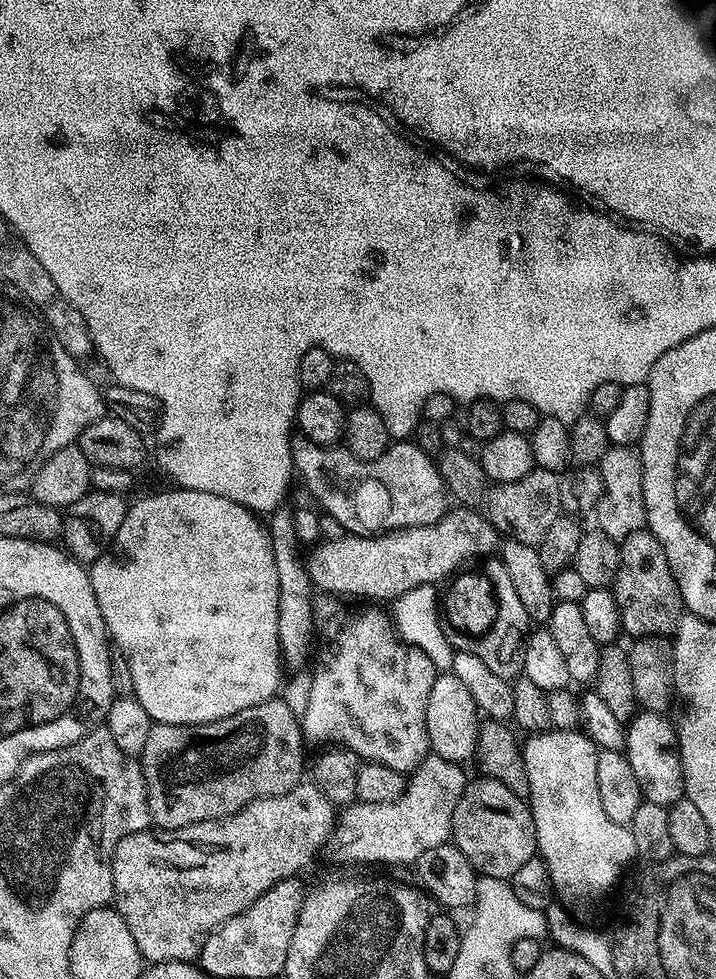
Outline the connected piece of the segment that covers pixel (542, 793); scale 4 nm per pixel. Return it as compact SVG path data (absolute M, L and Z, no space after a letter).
M541 730L531 733L524 740L522 751L524 761L526 762L526 778L530 778L530 807L532 817L534 818L534 826L536 827L536 846L538 855L541 860L546 862L546 866L550 870L550 878L552 879L553 893L558 897L559 903L567 908L568 912L577 914L577 912L588 912L612 887L616 884L616 879L624 872L624 867L631 860L637 859L636 847L634 846L634 834L630 834L627 824L619 824L618 822L610 822L610 818L606 818L606 810L602 810L602 798L598 798L598 749L596 743L585 736L580 730Z

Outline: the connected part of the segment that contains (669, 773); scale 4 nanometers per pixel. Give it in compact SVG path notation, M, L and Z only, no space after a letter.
M639 711L625 729L624 753L638 780L641 795L656 805L670 807L685 795L679 740L675 725L659 712Z

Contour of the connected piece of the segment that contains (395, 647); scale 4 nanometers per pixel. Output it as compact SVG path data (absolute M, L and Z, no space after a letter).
M324 598L314 612L318 632L324 635L324 661L312 676L310 702L306 702L302 731L309 741L337 742L354 750L361 761L411 774L430 755L426 702L430 698L430 686L434 686L438 675L434 662L430 662L422 650L400 640L385 611L364 612L357 620L344 620L340 604L339 599Z

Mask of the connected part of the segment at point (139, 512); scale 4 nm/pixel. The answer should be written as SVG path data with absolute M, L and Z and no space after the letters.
M179 486L169 487L169 492L156 492L153 496L144 496L141 500L132 500L128 506L126 518L122 518L122 526L118 526L118 534L114 534L112 544L97 560L91 561L90 575L94 594L98 598L98 606L102 610L104 625L108 628L109 637L114 641L115 647L124 653L130 662L130 674L134 674L135 699L150 714L150 718L157 724L209 724L215 720L226 718L230 714L238 714L238 710L246 710L250 706L258 706L262 702L273 699L281 691L280 664L282 665L282 641L280 639L280 602L278 600L278 569L274 567L274 554L272 553L272 540L268 537L268 529L263 523L256 521L257 513L250 508L243 508L238 502L230 502L230 498L218 494L206 494L202 490L190 490Z

